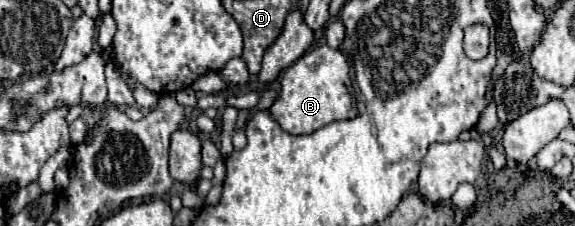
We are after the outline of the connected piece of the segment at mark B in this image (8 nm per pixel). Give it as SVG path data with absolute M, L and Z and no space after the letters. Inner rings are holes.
M315 46L307 50L295 64L281 74L281 88L277 100L269 108L271 118L279 122L285 132L293 136L311 134L335 120L349 120L355 116L349 64L347 58L329 46Z

